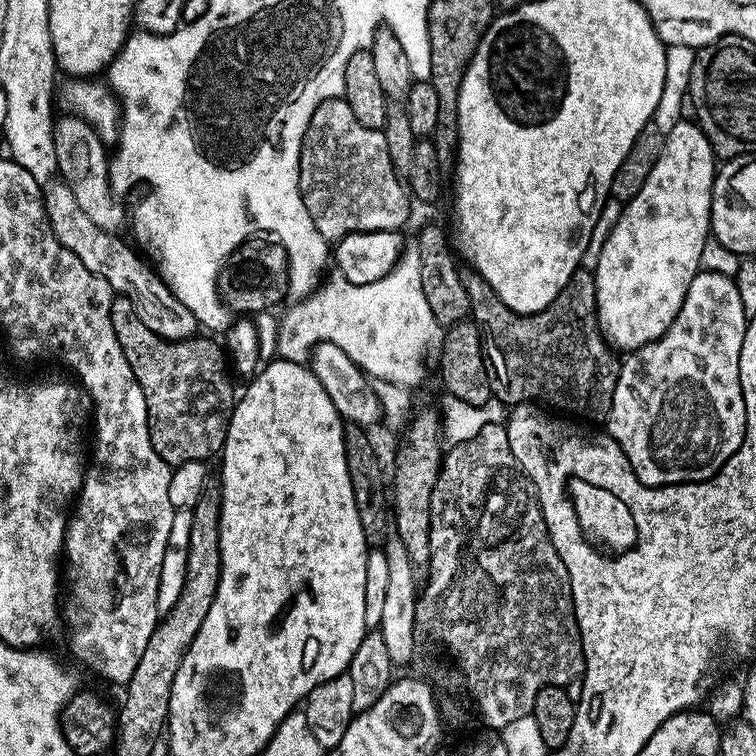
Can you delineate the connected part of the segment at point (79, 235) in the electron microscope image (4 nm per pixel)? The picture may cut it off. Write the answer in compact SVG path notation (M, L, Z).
M63 182L49 183L42 199L48 215L48 225L58 242L62 242L66 250L78 254L86 270L106 278L113 293L130 298L138 318L142 318L142 322L146 322L146 326L150 326L154 334L167 340L187 340L197 335L198 325L194 314L190 314L190 310L186 310L182 302L178 302L176 295L168 289L167 283L153 269L152 273L144 265L143 258L126 241L119 240L121 237L117 233L102 230L94 226L94 222L90 222L89 216L82 211L82 206L78 206L70 186Z

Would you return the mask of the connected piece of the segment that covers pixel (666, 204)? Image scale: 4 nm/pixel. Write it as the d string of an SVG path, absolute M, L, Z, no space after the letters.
M688 118L681 119L680 123L674 126L674 130L670 130L665 135L662 154L658 158L658 162L654 162L654 170L650 170L650 178L646 178L646 186L642 186L642 190L638 190L638 194L633 200L624 204L624 212L618 218L618 226L614 226L614 230L610 230L610 238L606 238L606 246L602 246L602 254L598 254L598 266L594 270L596 317L604 339L617 350L639 350L642 346L662 338L662 334L666 334L666 330L670 328L670 322L674 322L674 318L678 318L678 310L682 310L682 302L686 302L686 290L690 290L690 282L694 282L696 273L701 271L702 246L706 246L712 226L712 184L716 181L718 157L712 150L712 143L700 129L699 123L689 120Z

